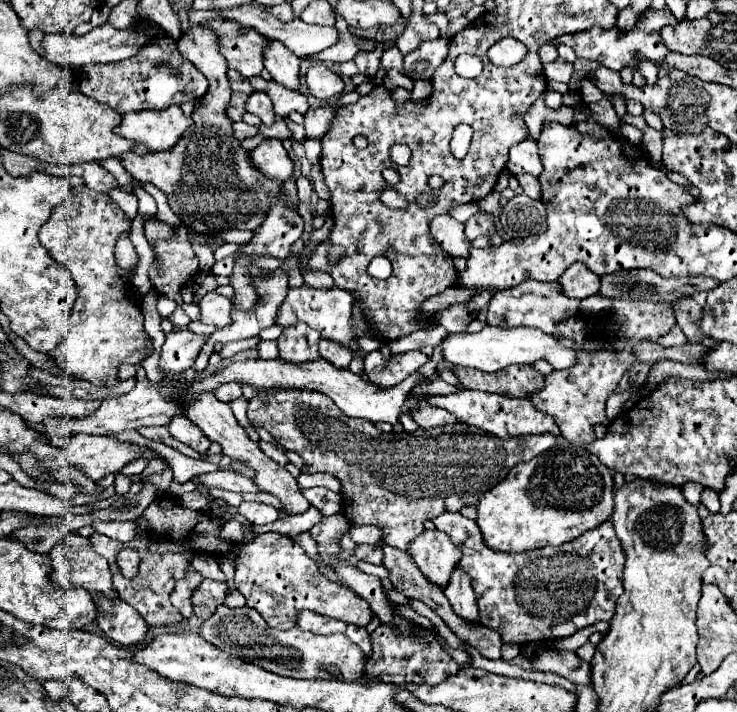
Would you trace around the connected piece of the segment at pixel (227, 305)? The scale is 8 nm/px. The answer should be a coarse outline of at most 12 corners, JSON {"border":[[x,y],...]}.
{"border":[[216,291],[198,305],[202,323],[218,329],[232,323],[232,303]]}

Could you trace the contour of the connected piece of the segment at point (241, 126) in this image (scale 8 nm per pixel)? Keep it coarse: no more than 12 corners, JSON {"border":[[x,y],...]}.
{"border":[[244,121],[234,123],[236,139],[248,139],[258,135],[258,127]]}

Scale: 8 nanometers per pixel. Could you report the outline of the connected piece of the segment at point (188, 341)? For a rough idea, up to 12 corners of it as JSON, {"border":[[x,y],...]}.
{"border":[[168,333],[158,369],[176,375],[192,367],[206,335]]}

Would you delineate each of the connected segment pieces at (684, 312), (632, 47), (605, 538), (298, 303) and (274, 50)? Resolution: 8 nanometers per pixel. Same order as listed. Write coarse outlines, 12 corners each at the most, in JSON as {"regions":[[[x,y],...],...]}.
{"regions":[[[680,299],[674,315],[688,343],[708,349],[716,339],[700,329],[702,307],[694,299]],[[668,7],[646,9],[630,31],[592,27],[556,43],[608,69],[660,67],[670,49],[660,39],[678,25]],[[610,521],[572,543],[490,549],[434,525],[464,553],[480,623],[504,643],[612,619],[626,557]],[[332,287],[288,289],[276,323],[304,321],[350,345],[352,295]],[[268,39],[264,67],[274,81],[298,89],[300,59]]]}

